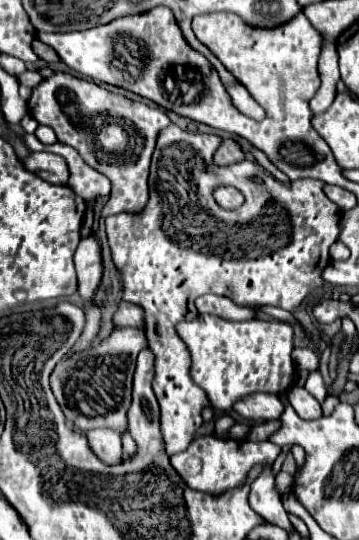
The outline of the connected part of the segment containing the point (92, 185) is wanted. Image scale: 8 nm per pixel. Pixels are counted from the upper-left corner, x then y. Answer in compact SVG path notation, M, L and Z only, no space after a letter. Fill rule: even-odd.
M26 135L24 137L26 145L30 151L48 151L48 153L56 153L62 155L70 167L70 179L68 185L82 197L82 199L96 199L100 195L108 195L110 193L110 181L98 173L96 169L92 169L90 165L86 165L82 161L82 157L78 155L78 151L66 143L52 143L52 145L42 145L36 135Z

